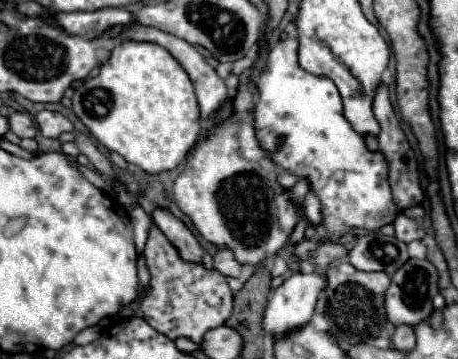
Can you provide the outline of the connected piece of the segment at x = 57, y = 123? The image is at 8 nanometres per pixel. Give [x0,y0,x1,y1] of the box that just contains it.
[35,111,73,139]

